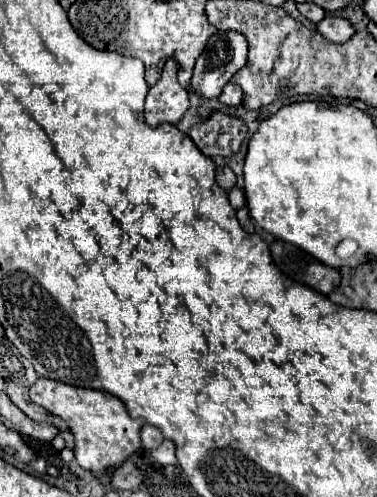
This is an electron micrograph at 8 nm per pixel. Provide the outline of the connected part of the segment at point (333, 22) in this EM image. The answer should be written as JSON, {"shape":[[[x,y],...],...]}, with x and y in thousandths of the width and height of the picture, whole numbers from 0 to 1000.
{"shape":[[[865,32],[854,44],[844,44],[844,64],[886,85],[886,89],[912,89],[918,80],[928,80],[928,72],[939,72],[939,52],[902,32]]]}

